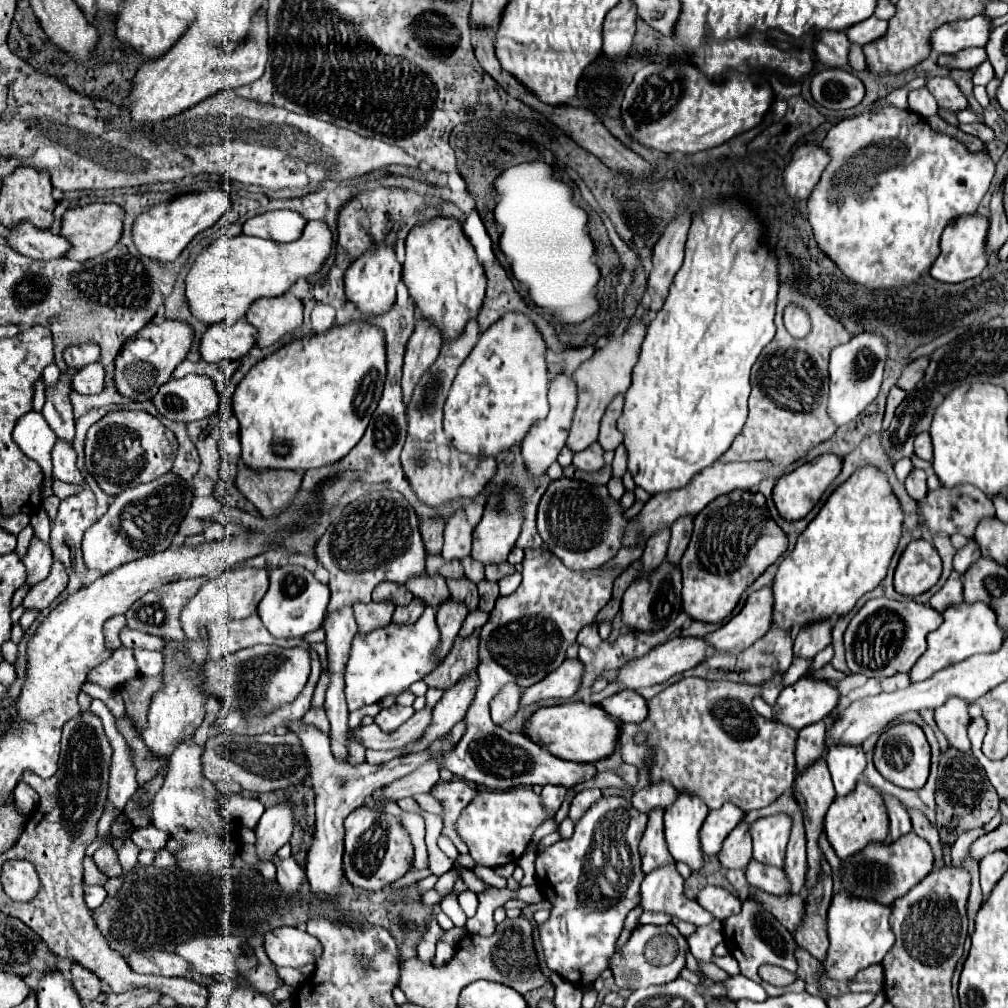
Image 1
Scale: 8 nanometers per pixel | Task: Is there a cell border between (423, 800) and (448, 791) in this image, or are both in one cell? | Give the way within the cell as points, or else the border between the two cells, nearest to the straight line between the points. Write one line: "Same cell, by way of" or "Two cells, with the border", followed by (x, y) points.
Two cells, with the border (430, 793), (433, 797), (435, 797), (442, 803), (444, 809), (444, 814), (442, 817)

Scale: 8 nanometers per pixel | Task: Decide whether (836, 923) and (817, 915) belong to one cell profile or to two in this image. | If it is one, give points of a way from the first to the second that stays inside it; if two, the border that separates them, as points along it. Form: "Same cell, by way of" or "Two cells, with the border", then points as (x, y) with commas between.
Two cells, with the border (824, 963), (827, 959), (828, 945), (830, 945), (827, 932), (827, 914), (832, 897), (834, 896)

